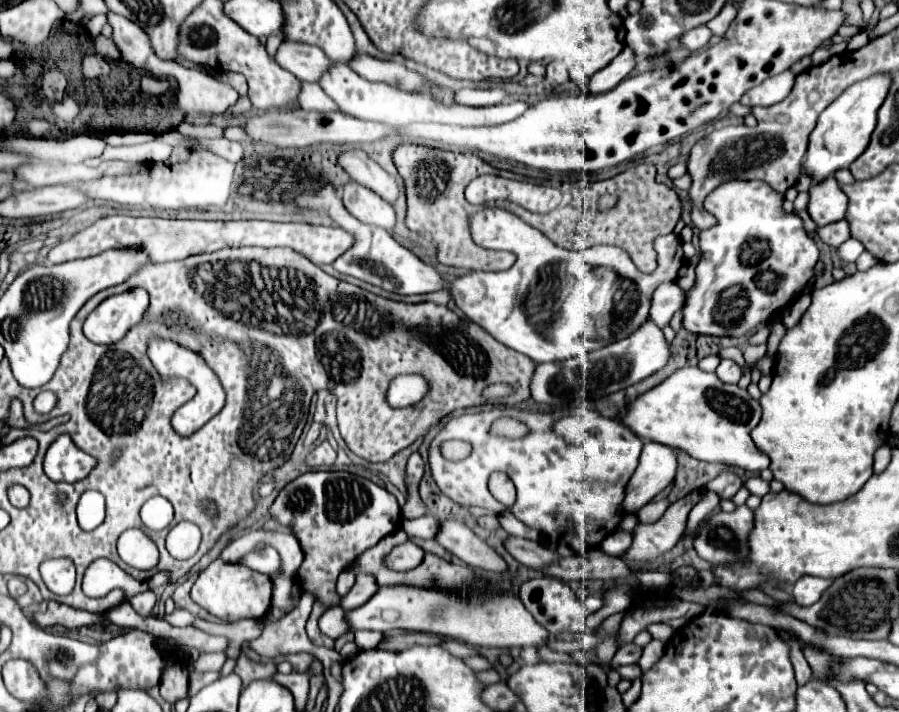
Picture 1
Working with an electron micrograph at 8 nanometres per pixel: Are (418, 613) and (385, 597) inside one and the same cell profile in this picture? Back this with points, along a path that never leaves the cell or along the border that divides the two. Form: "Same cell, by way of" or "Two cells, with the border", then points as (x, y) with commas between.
Same cell, by way of (402, 604)

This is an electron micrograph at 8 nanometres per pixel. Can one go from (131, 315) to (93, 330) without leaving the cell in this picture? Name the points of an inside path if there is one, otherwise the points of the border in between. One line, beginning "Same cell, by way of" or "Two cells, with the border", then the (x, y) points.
Same cell, by way of (121, 327)

